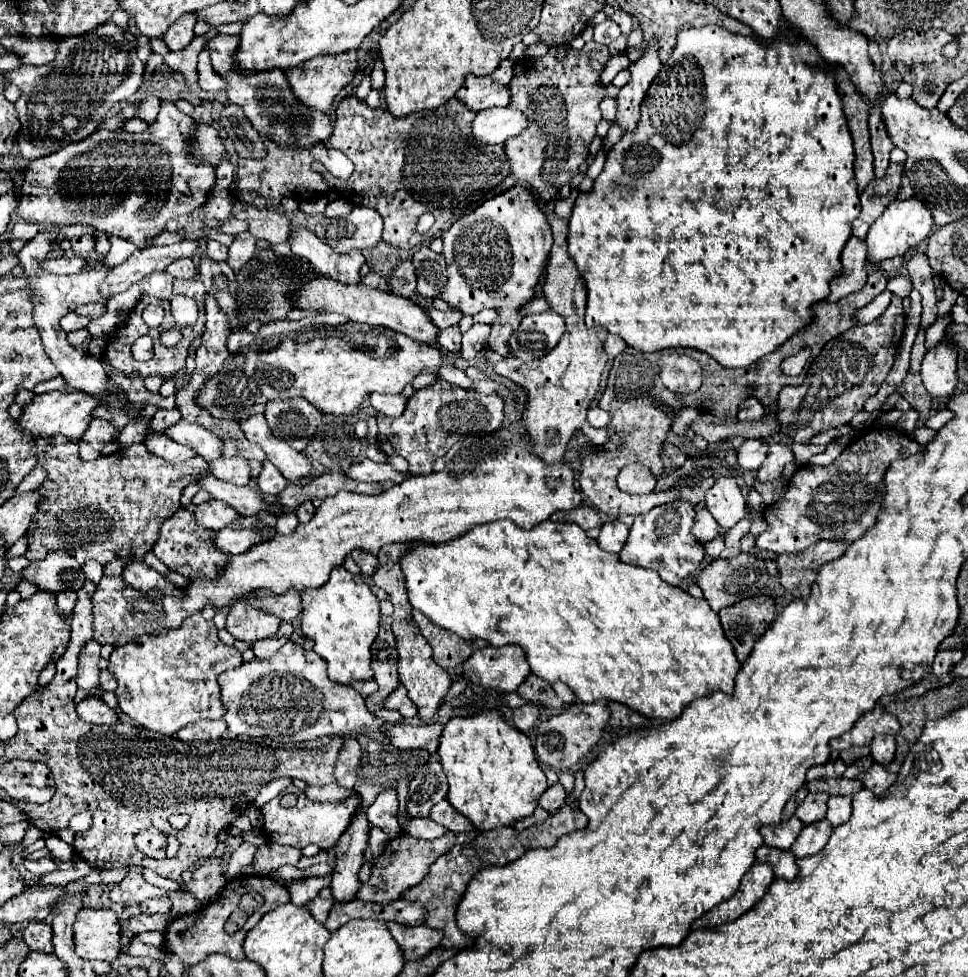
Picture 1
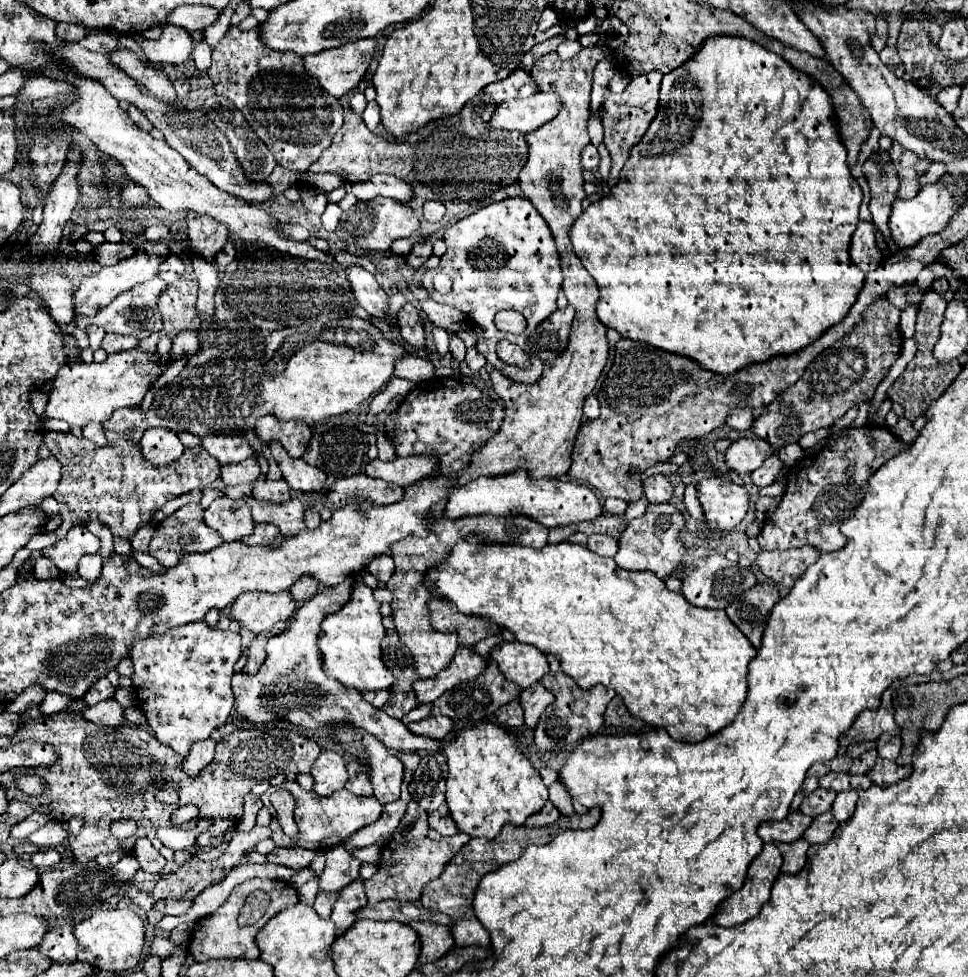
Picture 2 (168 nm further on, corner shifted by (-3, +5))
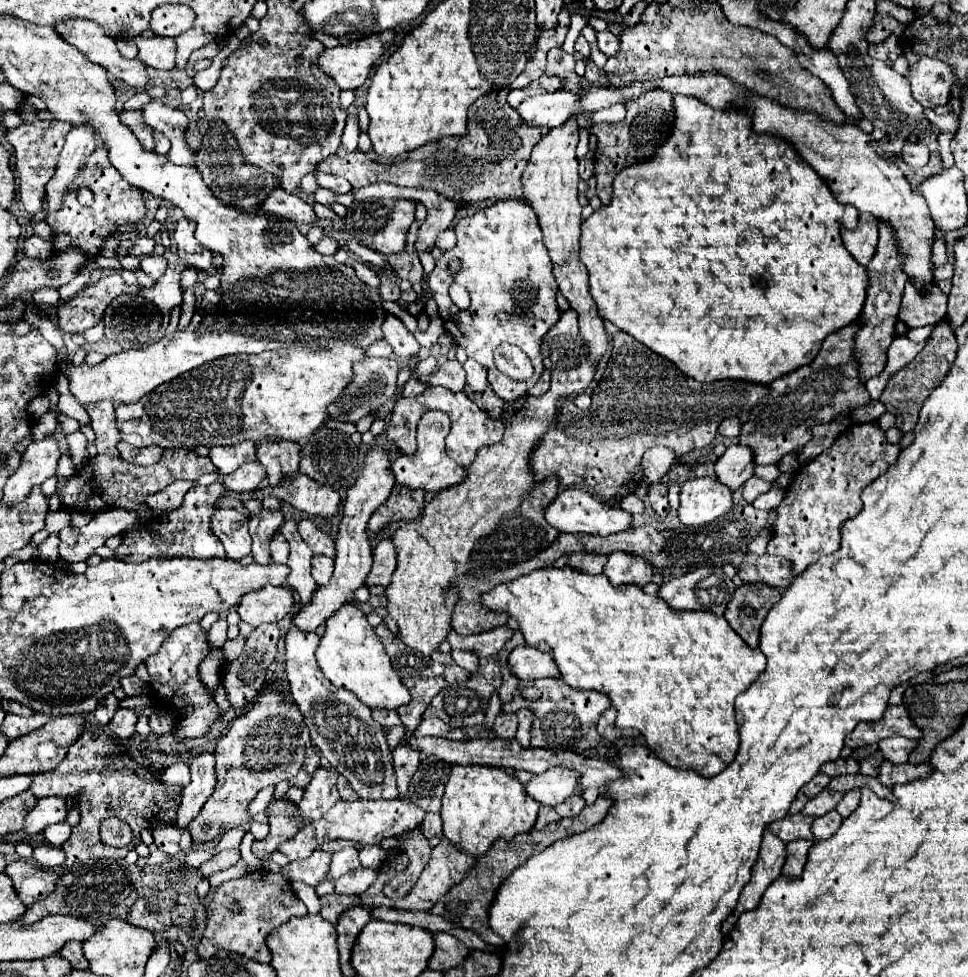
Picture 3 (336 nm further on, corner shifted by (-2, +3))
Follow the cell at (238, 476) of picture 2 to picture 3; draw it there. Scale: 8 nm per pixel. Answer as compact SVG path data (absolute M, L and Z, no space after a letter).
M250 462L250 464L242 464L238 470L224 476L224 486L230 492L238 492L238 494L254 492L260 488L264 478L266 478L264 466L260 462Z

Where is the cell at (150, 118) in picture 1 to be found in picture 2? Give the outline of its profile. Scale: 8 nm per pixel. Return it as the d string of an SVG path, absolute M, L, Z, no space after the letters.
M129 106L129 110L127 110L127 112L129 112L131 120L133 120L139 128L143 128L143 130L147 130L147 132L153 128L153 124L147 120L147 116L145 116L137 106Z

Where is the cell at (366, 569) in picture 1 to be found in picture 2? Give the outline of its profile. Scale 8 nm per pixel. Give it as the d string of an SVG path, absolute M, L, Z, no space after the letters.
M383 554L383 558L373 558L367 566L367 570L381 582L387 582L393 574L393 560L389 558L389 554Z

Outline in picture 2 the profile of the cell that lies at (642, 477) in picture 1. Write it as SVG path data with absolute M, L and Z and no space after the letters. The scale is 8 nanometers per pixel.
M655 474L655 476L645 478L643 480L643 490L645 490L645 498L649 502L669 502L669 498L673 494L671 484L661 474Z

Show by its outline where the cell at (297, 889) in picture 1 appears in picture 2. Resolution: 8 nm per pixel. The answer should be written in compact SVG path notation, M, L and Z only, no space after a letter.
M343 844L328 848L325 857L325 868L323 874L319 876L319 892L325 892L325 890L339 892L343 886L347 886L359 876L361 862L357 858L351 858L345 852Z

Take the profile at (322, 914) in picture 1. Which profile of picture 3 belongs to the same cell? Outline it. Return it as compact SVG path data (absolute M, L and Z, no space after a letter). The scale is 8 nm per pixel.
M336 894L322 896L320 900L322 900L322 912L320 914L322 914L324 920L328 920L332 924L336 924L340 914L346 912L348 908L362 904L362 900L358 896L342 896L342 894L338 894L338 896Z

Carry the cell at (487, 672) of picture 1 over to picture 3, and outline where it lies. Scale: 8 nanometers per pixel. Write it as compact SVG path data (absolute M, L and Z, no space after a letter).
M516 646L508 658L508 664L522 682L532 682L538 678L560 678L560 670L552 656L532 646Z

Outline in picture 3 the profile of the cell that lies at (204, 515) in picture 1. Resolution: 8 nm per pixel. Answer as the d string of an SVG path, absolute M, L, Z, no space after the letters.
M220 508L210 522L214 534L220 538L226 556L230 560L242 560L250 554L250 534L248 534L248 520L236 512Z

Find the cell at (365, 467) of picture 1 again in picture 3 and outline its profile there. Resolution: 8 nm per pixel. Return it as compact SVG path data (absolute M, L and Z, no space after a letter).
M426 410L418 422L420 430L420 448L416 450L414 456L404 456L400 454L392 462L392 474L396 476L398 484L404 484L408 488L422 488L424 492L440 492L452 486L458 486L466 478L466 470L458 466L444 450L444 440L450 432L450 418L442 410Z

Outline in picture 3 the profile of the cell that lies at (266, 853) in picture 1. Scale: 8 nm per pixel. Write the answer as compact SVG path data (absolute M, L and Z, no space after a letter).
M316 850L310 858L290 862L286 868L282 868L282 876L286 876L286 880L302 880L310 886L318 886L320 882L328 880L330 858L330 852Z

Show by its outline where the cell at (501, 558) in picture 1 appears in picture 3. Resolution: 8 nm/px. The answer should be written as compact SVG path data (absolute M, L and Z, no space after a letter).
M570 568L534 570L534 572L520 576L508 584L496 586L492 592L482 596L482 602L486 604L486 608L494 608L496 612L508 612L512 618L516 618L520 624L520 632L524 634L528 646L536 646L540 642L546 642L552 648L554 662L558 664L562 680L566 684L570 684L572 688L578 688L578 690L596 690L596 692L604 692L606 696L610 696L612 706L618 710L618 720L614 724L618 728L640 730L640 734L646 740L646 746L654 754L658 754L664 762L668 762L670 766L684 768L684 770L690 768L702 776L714 776L714 774L722 772L734 760L738 746L740 746L738 726L734 720L734 700L760 676L760 672L766 668L766 658L760 650L752 650L750 646L746 646L746 642L730 628L730 624L724 620L724 616L716 616L712 612L674 612L672 608L666 608L666 604L662 604L658 600L658 596L648 596L638 586L614 588L606 580L606 576L582 576L580 572L570 572Z

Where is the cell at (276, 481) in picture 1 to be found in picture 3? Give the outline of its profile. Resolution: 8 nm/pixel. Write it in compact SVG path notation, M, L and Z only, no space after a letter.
M262 510L258 516L250 520L250 536L252 536L252 558L256 564L272 564L270 558L270 540L276 536L280 524L284 522L282 512Z

